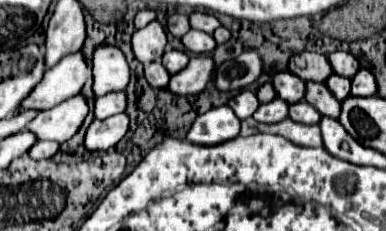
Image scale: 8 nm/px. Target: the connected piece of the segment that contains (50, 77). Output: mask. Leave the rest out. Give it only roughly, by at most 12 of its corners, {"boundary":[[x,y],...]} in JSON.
{"boundary":[[82,53],[48,69],[20,111],[50,109],[80,93],[88,77]]}

